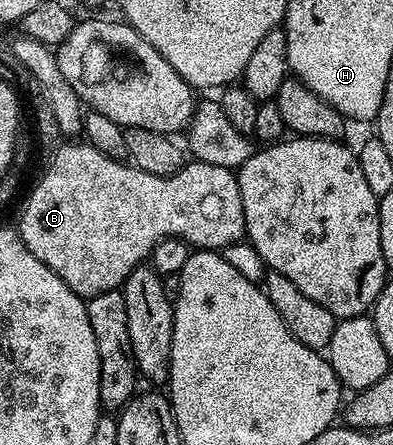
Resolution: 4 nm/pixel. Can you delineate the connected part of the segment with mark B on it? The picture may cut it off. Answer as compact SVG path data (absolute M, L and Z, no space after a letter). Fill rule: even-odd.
M63 143L51 157L43 178L23 205L17 232L19 238L56 273L73 292L84 299L120 288L134 269L150 258L155 245L167 238L179 238L196 250L222 251L234 241L244 240L245 211L241 207L238 176L225 167L188 160L172 177L149 175L127 161L109 159L97 147L86 143Z

